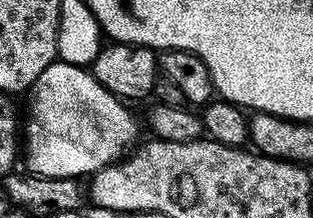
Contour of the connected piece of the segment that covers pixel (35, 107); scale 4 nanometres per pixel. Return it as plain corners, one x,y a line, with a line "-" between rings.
58,59
55,61
55,63
52,63
49,66
47,66
46,69
44,69
42,71
42,73
40,73
38,75
38,77
32,83
32,86
31,86
29,93
28,93
28,97
30,97
30,107
28,109
28,121
26,123
26,157
24,159
24,156
23,156
22,161
23,161
23,163
25,161
25,163
26,163
25,170
31,175
44,176
44,177
81,178
81,177
86,177
89,175
96,174
97,171
100,171
102,168
104,168
106,164
114,163
117,160
123,158
124,155
126,155
139,142
139,139
141,138
141,136
139,137
140,127
141,127
141,131
142,131
141,122
139,125
135,115
127,108
129,106
123,100
117,98
116,95
109,93
109,91
106,90
105,87
102,86
101,83
95,77
93,77
92,73
87,68
70,65
69,63
62,62

